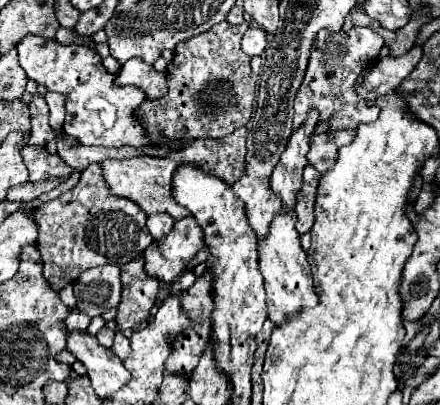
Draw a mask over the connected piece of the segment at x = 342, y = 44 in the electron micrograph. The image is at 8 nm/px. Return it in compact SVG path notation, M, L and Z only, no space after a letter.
M366 27L340 31L340 33L328 33L320 31L316 37L316 45L312 47L312 57L306 69L306 77L298 89L296 101L294 101L294 127L302 125L306 113L310 107L316 107L320 111L320 121L330 119L330 131L336 129L356 129L360 123L372 123L378 119L378 109L368 109L368 105L356 95L354 85L358 75L378 57L380 49L384 45L384 39L378 37L378 33L368 31Z

